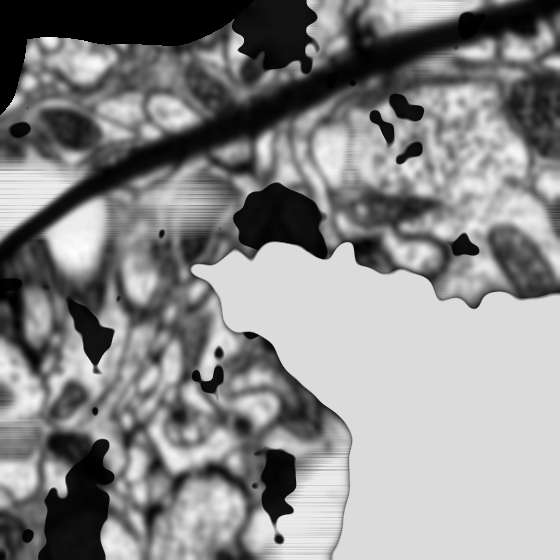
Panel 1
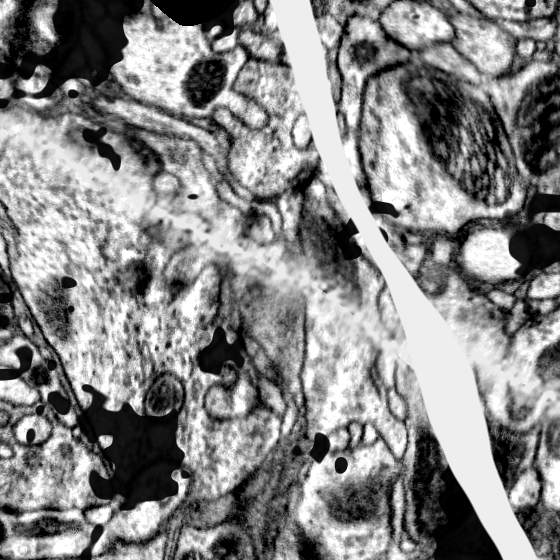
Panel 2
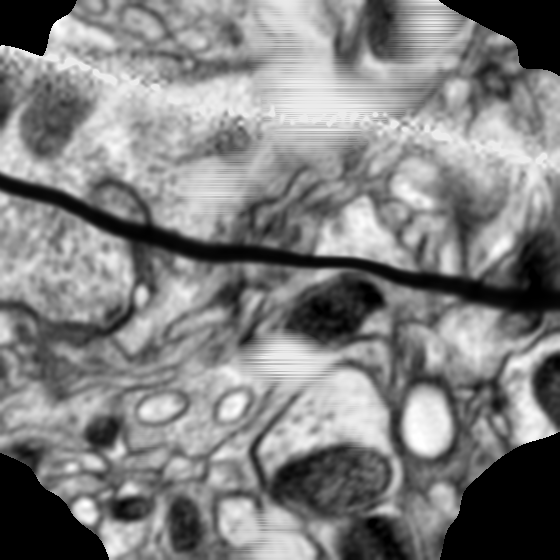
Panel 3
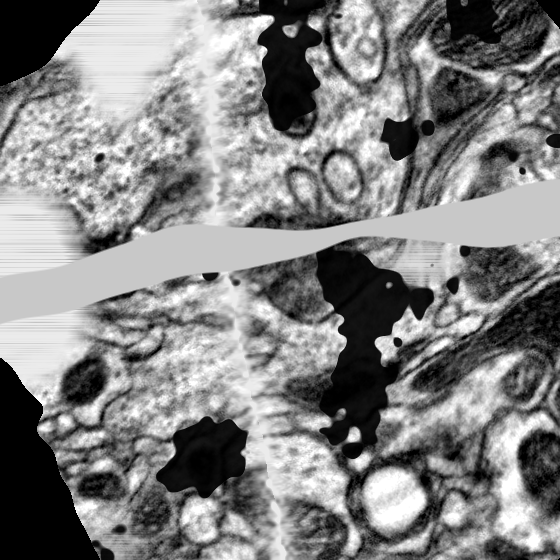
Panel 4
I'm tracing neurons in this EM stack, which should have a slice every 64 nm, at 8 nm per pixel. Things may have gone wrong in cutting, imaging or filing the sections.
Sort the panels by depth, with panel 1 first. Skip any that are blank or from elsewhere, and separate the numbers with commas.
1, 3, 2, 4

